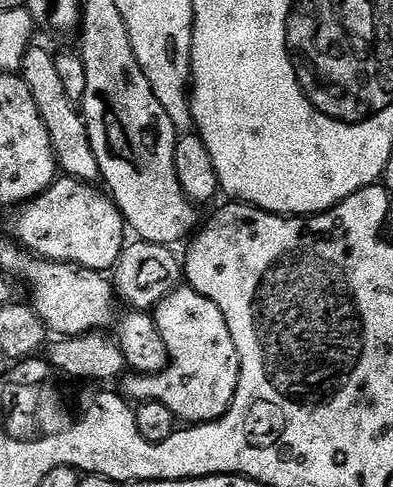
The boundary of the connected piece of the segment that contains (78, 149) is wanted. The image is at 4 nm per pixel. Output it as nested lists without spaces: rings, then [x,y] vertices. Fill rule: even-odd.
[[[33,45],[26,53],[26,57],[22,57],[18,74],[26,81],[26,85],[30,85],[34,105],[38,105],[38,113],[42,113],[42,121],[46,121],[46,133],[50,133],[50,145],[54,149],[57,166],[69,178],[95,184],[100,179],[100,170],[94,155],[94,145],[90,145],[88,125],[84,121],[81,108],[70,101],[66,89],[62,86],[56,55],[40,45]]]

